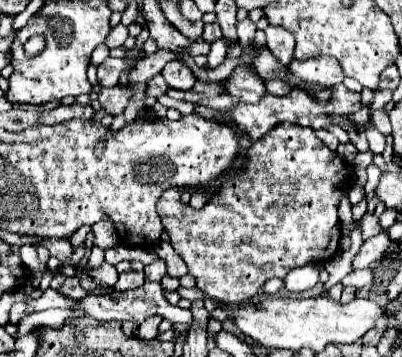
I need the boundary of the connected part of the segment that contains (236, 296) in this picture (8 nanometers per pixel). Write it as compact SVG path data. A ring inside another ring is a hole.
M283 122L249 148L241 168L221 184L219 192L215 192L201 210L185 206L179 188L169 188L169 196L157 202L157 212L171 245L185 260L189 274L195 276L197 288L209 298L231 306L243 304L259 294L269 278L285 278L297 266L323 262L337 254L341 240L337 216L341 182L351 184L351 168L345 162L341 164L339 154L329 150L311 128Z

